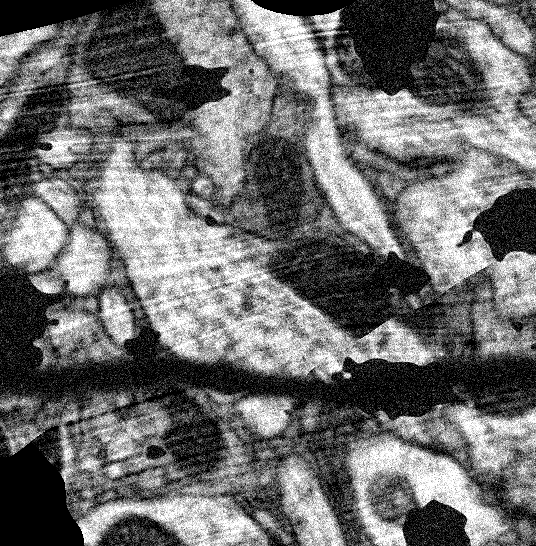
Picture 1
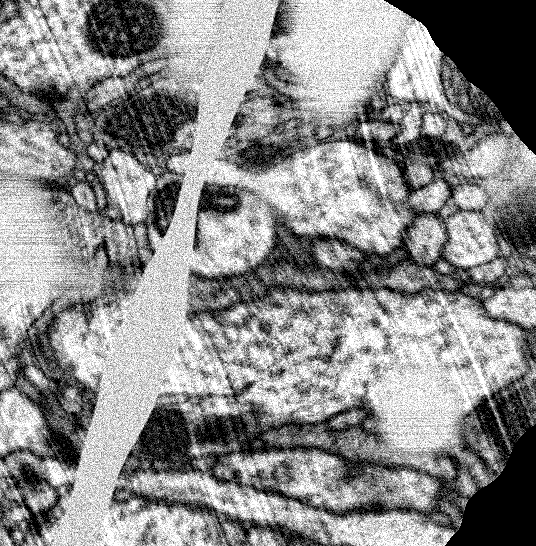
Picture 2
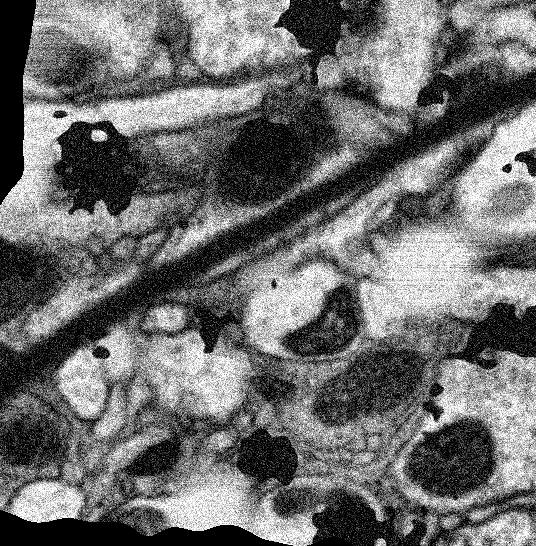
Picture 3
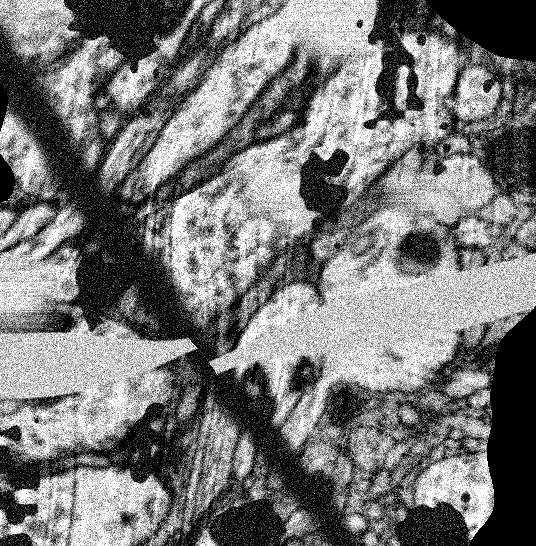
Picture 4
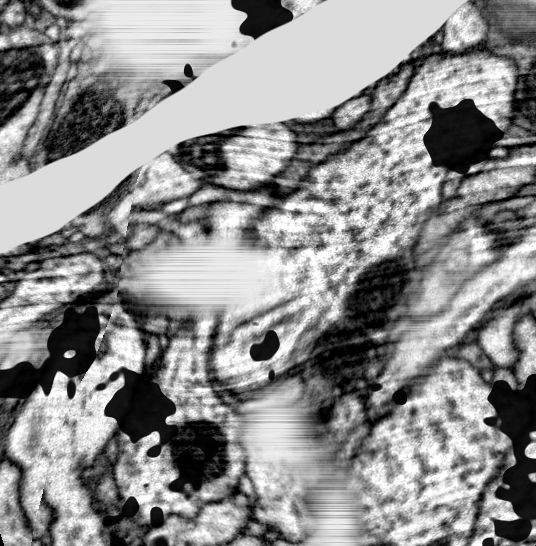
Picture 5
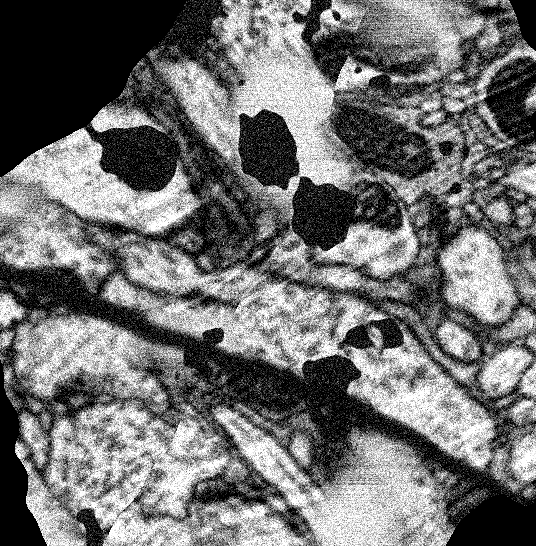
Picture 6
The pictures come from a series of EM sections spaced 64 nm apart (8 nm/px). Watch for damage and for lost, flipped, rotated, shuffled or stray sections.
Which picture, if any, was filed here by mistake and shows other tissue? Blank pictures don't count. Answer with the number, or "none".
none

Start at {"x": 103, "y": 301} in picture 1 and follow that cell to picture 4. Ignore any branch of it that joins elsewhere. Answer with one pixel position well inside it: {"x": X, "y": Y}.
{"x": 324, "y": 247}

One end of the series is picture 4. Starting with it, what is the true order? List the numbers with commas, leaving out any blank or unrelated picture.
4, 2, 5, 3, 6, 1

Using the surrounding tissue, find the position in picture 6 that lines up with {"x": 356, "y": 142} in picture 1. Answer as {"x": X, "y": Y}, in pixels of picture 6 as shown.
{"x": 282, "y": 508}

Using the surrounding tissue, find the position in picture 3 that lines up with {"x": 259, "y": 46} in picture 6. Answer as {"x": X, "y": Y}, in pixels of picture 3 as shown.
{"x": 513, "y": 376}

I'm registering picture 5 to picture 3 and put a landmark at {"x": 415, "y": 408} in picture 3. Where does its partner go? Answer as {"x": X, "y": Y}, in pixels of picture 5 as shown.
{"x": 49, "y": 119}

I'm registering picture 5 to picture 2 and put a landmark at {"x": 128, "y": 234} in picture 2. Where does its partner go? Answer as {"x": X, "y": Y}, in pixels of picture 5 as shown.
{"x": 201, "y": 197}

